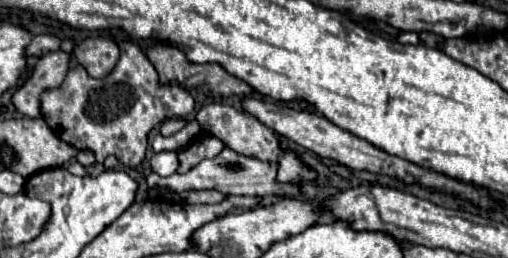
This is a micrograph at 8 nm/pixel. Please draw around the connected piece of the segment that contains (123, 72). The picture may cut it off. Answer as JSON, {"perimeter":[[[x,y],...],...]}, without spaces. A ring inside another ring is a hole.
{"perimeter":[[[122,43],[122,57],[116,67],[102,79],[94,79],[82,69],[82,65],[68,71],[64,83],[56,89],[48,89],[40,95],[42,101],[42,117],[48,127],[66,143],[76,149],[90,149],[96,155],[96,161],[102,163],[108,155],[120,159],[126,167],[138,167],[146,155],[148,133],[166,121],[168,117],[186,117],[194,111],[192,95],[180,85],[164,85],[158,79],[158,73],[150,59],[142,53],[142,49],[134,43]]]}

